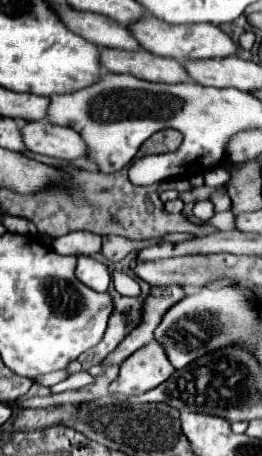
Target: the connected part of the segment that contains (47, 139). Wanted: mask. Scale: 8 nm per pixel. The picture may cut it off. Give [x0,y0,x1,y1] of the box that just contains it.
[21,121,85,161]

